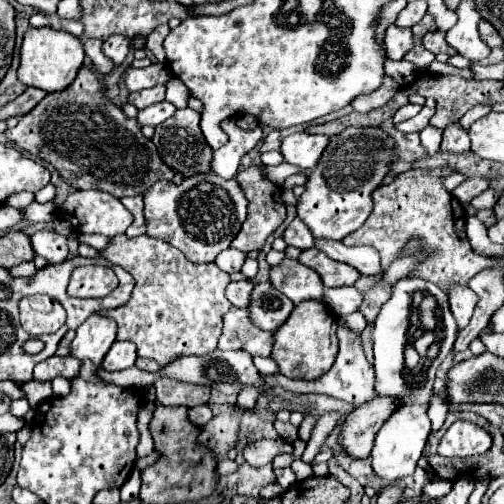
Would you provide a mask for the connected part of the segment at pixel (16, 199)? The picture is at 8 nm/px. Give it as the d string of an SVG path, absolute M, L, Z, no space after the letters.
M18 192L18 194L14 194L14 196L10 196L10 198L6 200L6 204L14 206L14 208L28 206L30 202L34 202L34 194L32 194L32 192Z

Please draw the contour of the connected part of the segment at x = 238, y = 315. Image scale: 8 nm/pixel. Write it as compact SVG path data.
M230 308L224 318L222 336L218 340L218 348L222 350L246 350L252 356L270 356L272 346L272 332L256 328L250 318L248 310Z

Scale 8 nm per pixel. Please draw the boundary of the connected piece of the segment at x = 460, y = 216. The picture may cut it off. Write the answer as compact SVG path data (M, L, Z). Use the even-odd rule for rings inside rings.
M412 168L408 172L402 172L394 182L376 188L374 196L372 196L374 210L372 210L370 218L362 224L362 228L358 228L354 234L348 234L342 240L346 246L366 244L366 246L376 248L380 254L380 260L382 260L382 274L362 276L362 278L358 278L358 282L354 282L354 288L362 294L362 304L360 304L358 312L364 314L368 326L374 324L374 318L378 316L378 308L390 298L392 286L382 288L382 276L394 260L404 256L402 252L410 240L420 242L420 248L416 254L426 252L426 256L420 260L420 264L414 270L410 270L410 278L430 280L436 286L440 286L442 290L446 290L446 294L450 294L452 284L468 286L468 280L474 274L478 274L490 266L498 266L500 258L486 258L486 256L478 256L476 252L472 252L468 236L466 236L466 228L464 228L466 210L456 208L458 206L456 198L453 198L452 194L442 186L442 176L448 176L448 174L452 174L452 170Z

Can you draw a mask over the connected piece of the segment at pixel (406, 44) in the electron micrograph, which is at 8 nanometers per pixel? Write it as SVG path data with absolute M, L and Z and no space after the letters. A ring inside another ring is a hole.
M392 24L392 26L386 30L384 44L386 44L386 52L390 54L390 58L402 60L402 58L406 56L406 52L414 46L412 30L410 30L410 28L398 28L396 24Z

